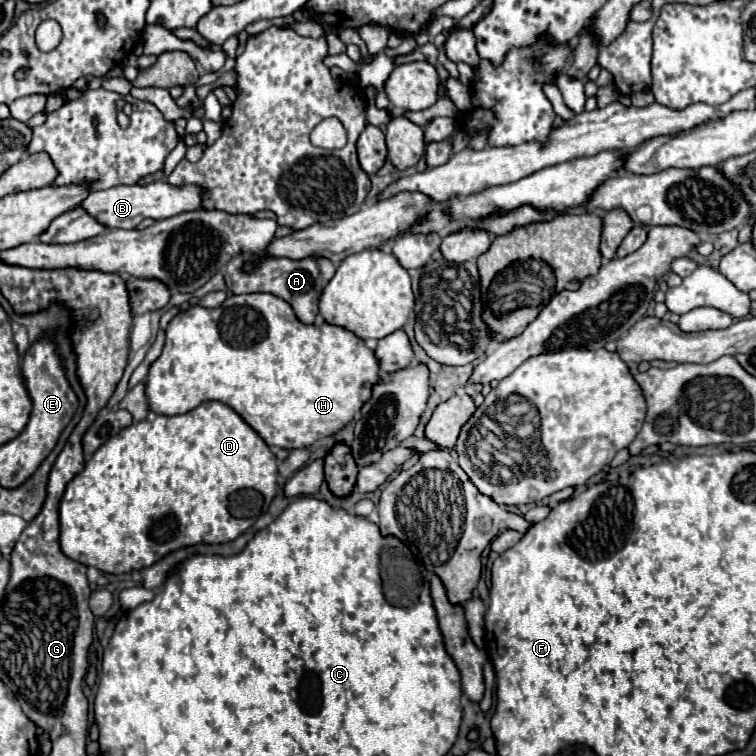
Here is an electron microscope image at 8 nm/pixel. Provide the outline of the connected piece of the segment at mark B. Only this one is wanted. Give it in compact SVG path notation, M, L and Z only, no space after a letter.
M154 181L146 187L142 187L142 185L118 185L118 187L104 189L104 191L92 191L80 203L80 207L90 217L94 217L100 225L104 225L106 229L136 229L136 225L146 217L160 221L160 219L174 217L176 213L196 211L200 207L200 189L196 189L194 185L186 185L182 189L176 189L176 187L168 185L166 181Z

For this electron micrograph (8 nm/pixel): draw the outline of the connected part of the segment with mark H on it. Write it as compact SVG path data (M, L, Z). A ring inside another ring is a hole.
M252 293L252 295L232 295L228 297L222 307L218 309L204 309L204 307L190 307L188 311L178 313L168 329L166 329L166 345L162 355L158 357L158 361L150 367L148 373L148 383L146 383L146 397L148 397L148 405L154 413L158 415L182 415L188 413L192 409L196 409L202 401L222 401L228 407L232 407L270 447L280 447L280 449L306 449L310 445L314 445L320 439L332 437L334 433L338 433L340 429L344 429L356 413L360 413L362 405L370 401L372 397L372 387L378 383L378 367L380 361L376 357L376 353L372 349L366 347L366 343L356 337L352 331L328 325L328 323L320 323L320 325L304 325L296 319L296 315L292 313L292 307L280 299L274 297L270 293Z

